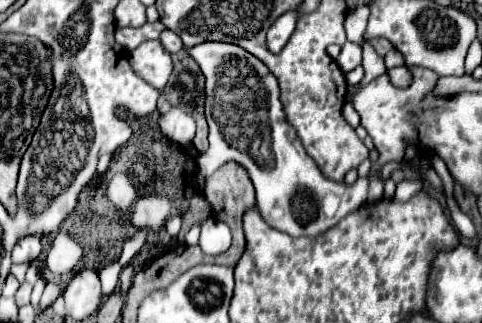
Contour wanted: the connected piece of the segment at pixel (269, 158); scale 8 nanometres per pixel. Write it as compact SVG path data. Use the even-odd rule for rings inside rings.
M215 41L191 47L189 55L207 77L205 117L209 123L209 149L197 157L205 177L227 161L241 163L255 185L257 209L263 219L277 231L293 237L317 237L367 201L367 179L357 179L357 183L349 187L321 175L319 167L301 147L293 127L287 123L279 101L277 79L265 63L239 45ZM327 193L335 193L341 199L335 219L327 219L321 211L321 199Z

